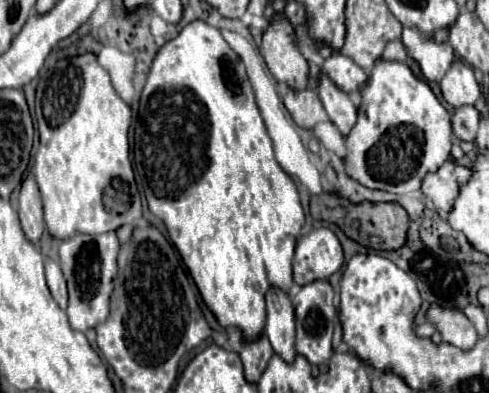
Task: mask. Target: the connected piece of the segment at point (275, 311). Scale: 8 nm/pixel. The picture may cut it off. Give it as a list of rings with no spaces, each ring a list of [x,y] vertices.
[[[271,288],[267,292],[267,324],[265,334],[275,350],[285,362],[295,360],[295,314],[289,296],[279,290]]]

